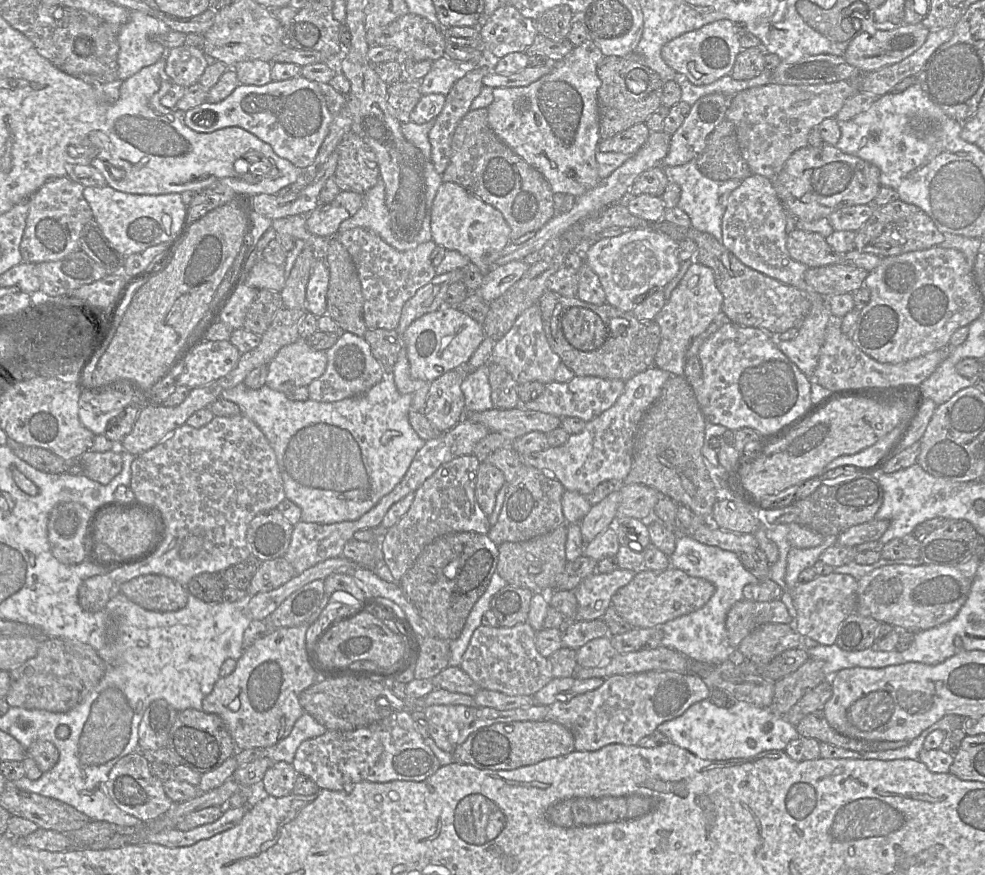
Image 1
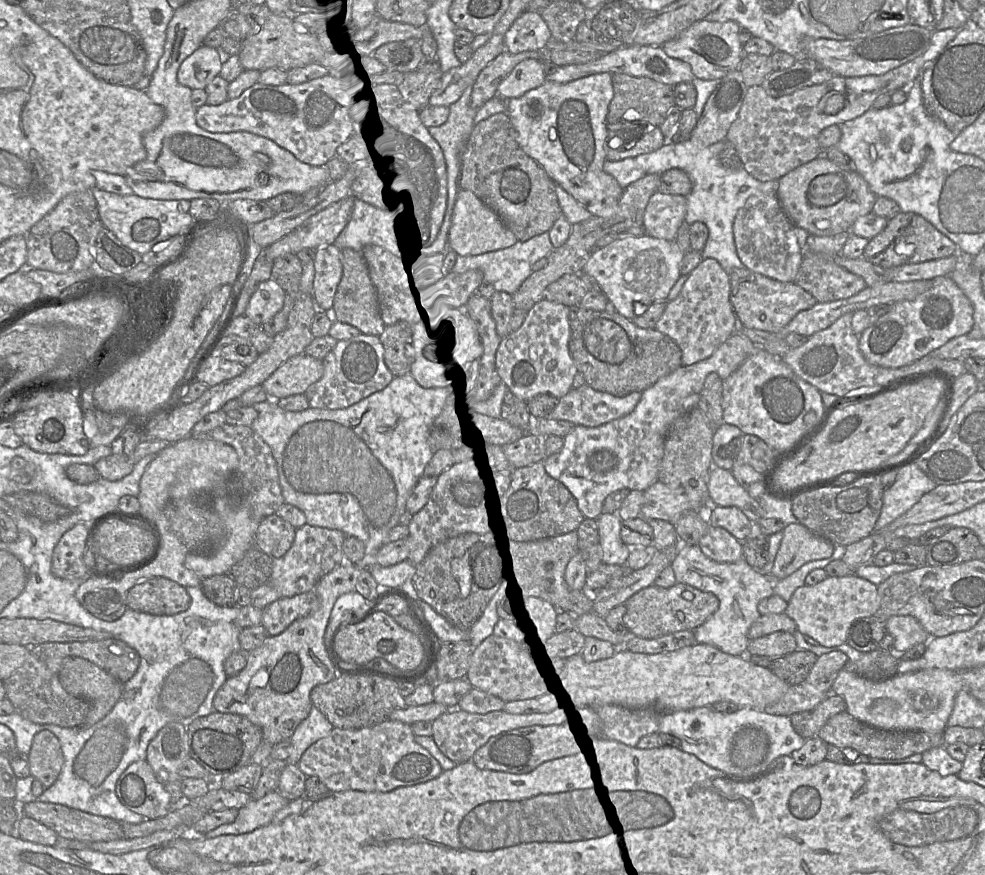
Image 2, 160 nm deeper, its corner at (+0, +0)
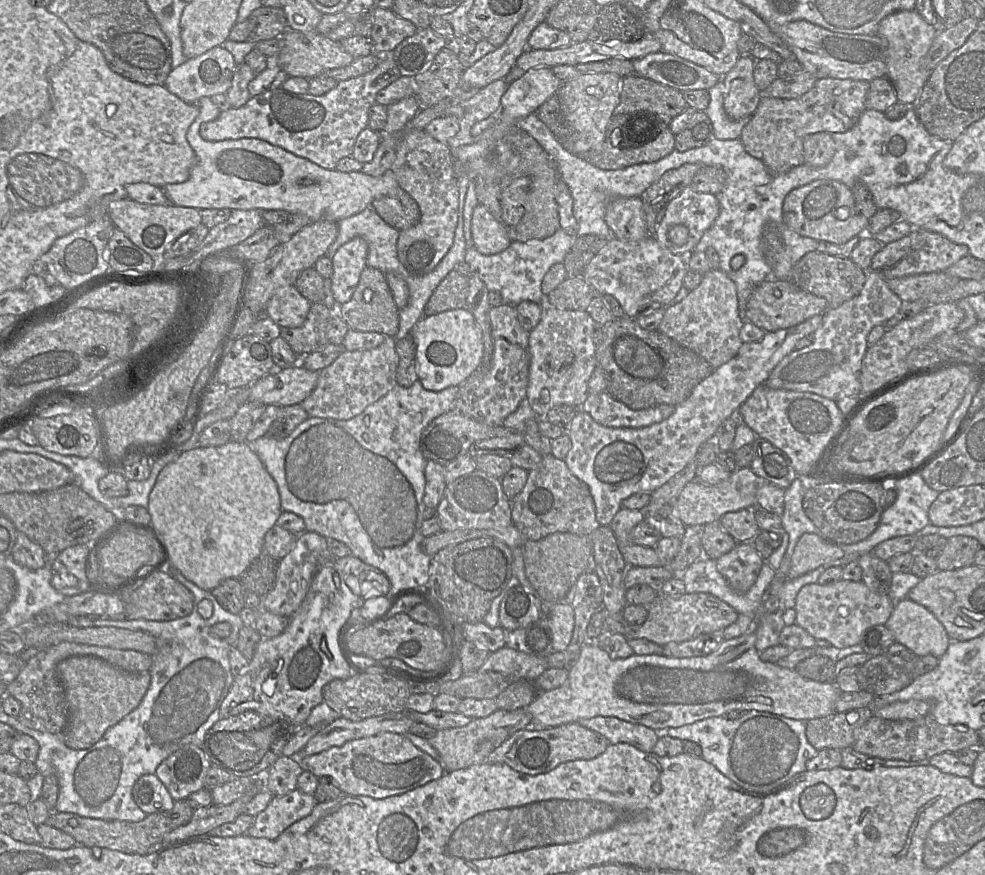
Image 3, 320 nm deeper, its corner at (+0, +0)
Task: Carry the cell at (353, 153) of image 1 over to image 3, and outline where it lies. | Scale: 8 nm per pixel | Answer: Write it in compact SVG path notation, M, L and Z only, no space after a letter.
M400 186L375 199L371 207L386 223L399 231L415 226L421 218L419 205Z

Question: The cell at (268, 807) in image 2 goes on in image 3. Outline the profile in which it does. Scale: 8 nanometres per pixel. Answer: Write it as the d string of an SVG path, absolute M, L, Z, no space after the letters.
M297 789L283 796L274 796L245 833L256 838L274 840L291 825L308 817L318 802L314 795Z

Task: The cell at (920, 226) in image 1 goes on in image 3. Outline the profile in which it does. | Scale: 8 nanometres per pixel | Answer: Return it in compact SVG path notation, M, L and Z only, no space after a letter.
M914 228L909 235L884 245L873 256L871 270L880 273L885 279L944 272L967 255L969 255L967 246L956 244L939 233Z

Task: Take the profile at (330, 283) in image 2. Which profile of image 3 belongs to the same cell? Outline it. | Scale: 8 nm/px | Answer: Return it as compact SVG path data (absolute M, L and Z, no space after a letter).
M361 237L343 244L332 257L331 290L338 303L343 304L352 298L361 273L368 265L367 257L368 244Z

